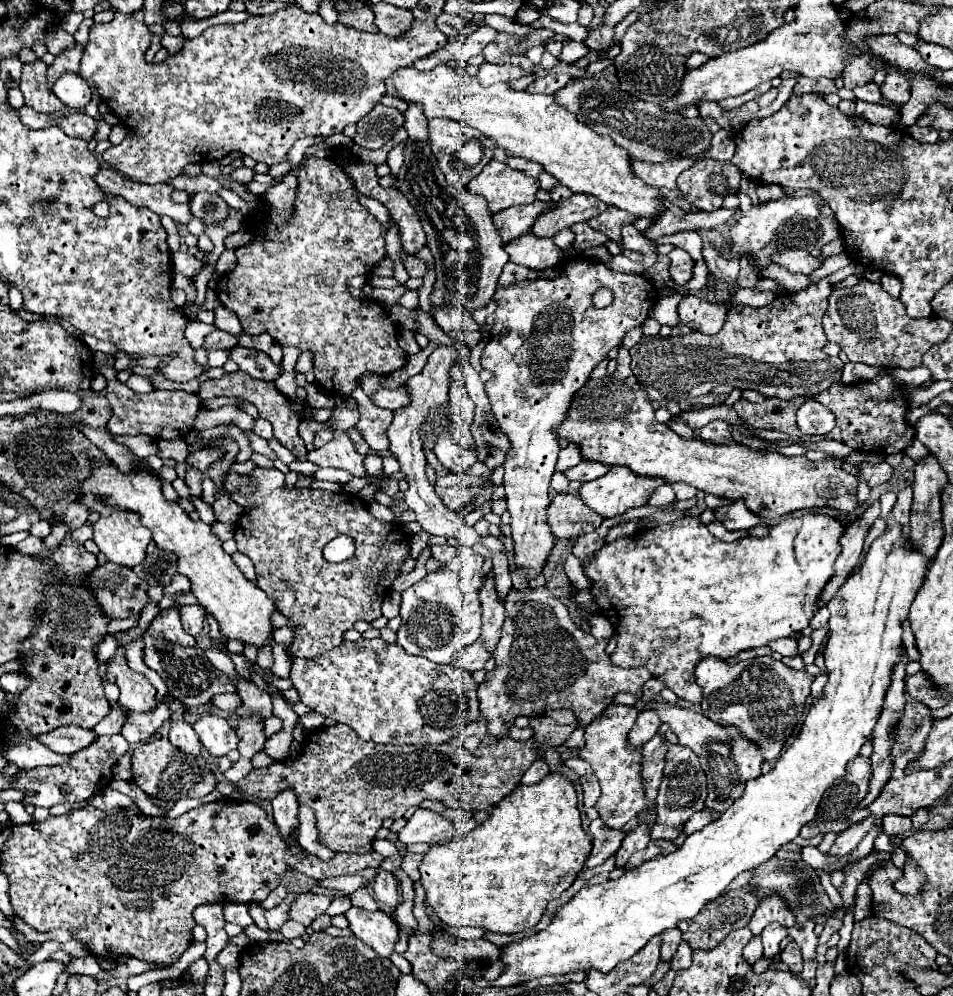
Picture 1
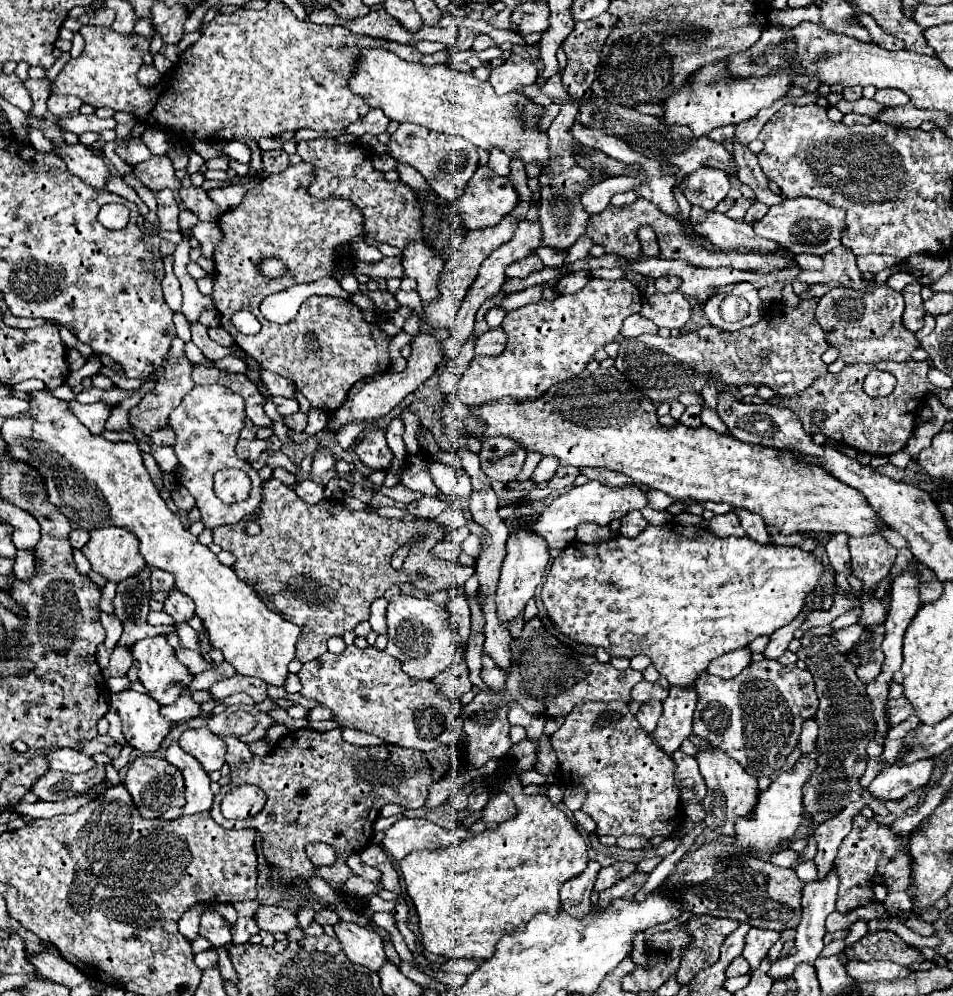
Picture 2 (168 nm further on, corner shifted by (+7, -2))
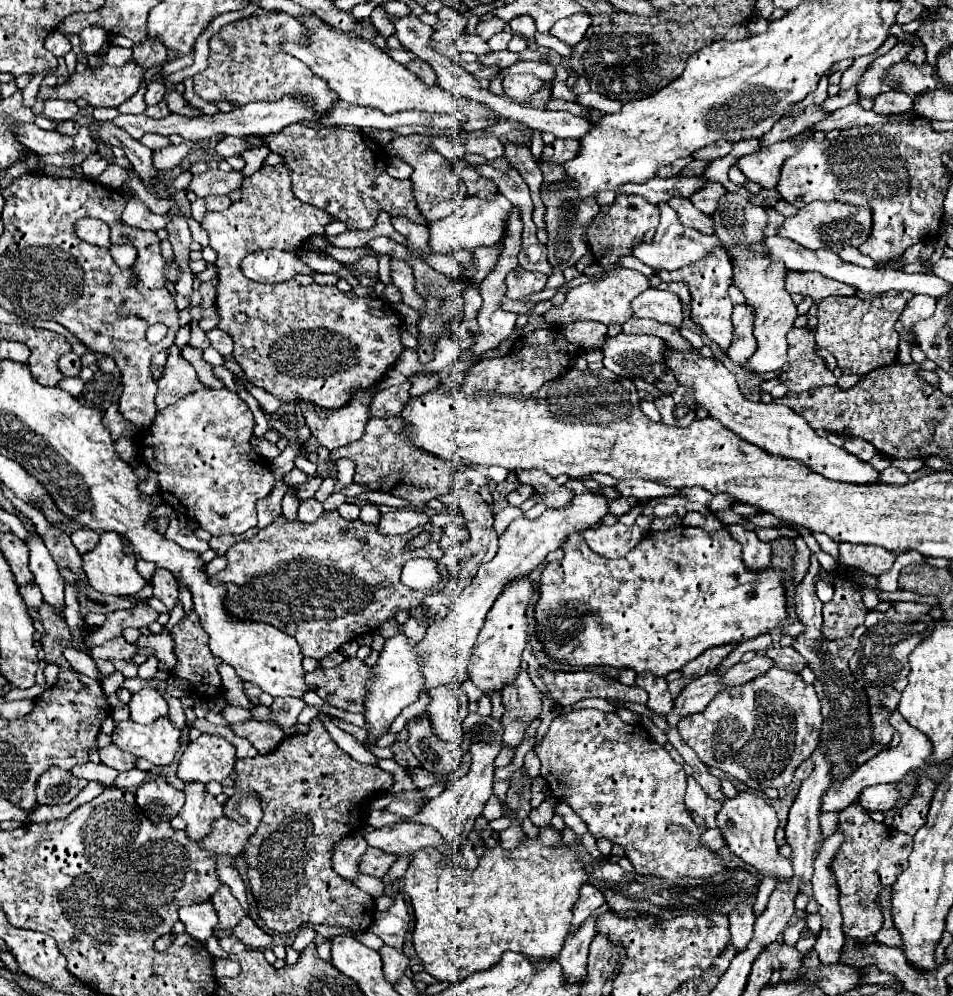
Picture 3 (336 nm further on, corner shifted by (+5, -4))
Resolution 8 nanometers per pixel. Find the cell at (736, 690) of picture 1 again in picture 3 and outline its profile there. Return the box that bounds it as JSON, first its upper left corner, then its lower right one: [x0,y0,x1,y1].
[679,668,821,792]

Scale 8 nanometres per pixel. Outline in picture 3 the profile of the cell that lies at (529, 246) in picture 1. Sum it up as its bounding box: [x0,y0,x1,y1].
[507,268,547,300]

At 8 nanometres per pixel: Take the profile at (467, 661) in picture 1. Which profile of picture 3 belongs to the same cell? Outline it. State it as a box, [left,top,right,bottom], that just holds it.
[431,686,467,744]

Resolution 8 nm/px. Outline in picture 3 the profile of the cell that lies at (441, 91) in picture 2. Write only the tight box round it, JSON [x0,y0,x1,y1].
[283,16,497,132]

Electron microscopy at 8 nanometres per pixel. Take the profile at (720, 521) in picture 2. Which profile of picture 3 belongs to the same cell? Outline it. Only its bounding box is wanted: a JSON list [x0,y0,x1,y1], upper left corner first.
[727,524,773,572]

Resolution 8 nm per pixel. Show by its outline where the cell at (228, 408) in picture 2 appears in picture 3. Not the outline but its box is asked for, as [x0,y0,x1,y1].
[139,390,275,536]

